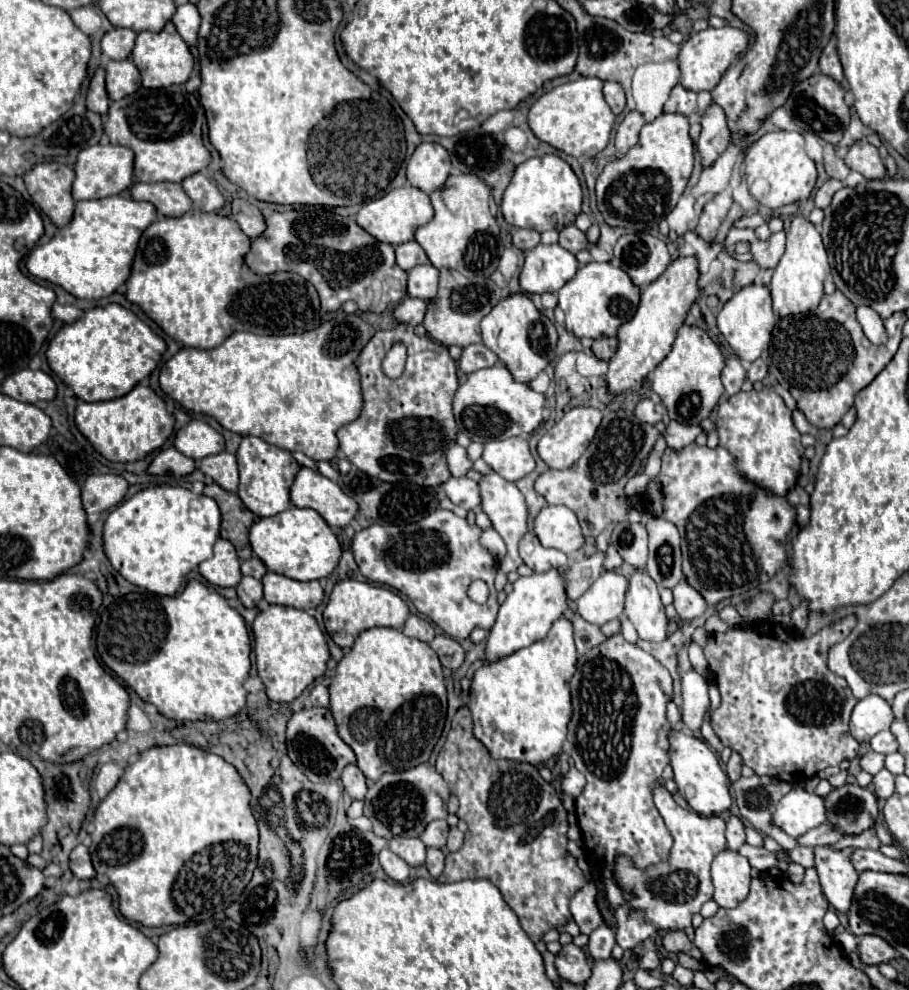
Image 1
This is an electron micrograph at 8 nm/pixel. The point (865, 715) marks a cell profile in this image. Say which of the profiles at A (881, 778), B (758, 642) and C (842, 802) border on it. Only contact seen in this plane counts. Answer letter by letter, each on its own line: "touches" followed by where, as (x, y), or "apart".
A: apart
B: touches (848, 726)
C: apart

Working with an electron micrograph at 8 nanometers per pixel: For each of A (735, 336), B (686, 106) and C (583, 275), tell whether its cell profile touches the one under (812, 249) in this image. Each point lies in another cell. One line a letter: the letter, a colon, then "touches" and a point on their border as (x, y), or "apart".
A: touches (771, 299)
B: apart
C: apart

